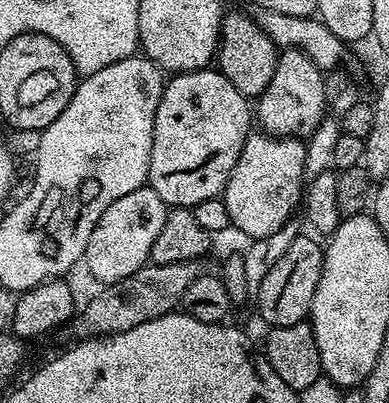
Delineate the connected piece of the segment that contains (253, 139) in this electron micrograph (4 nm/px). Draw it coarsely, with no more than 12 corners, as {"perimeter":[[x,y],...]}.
{"perimeter":[[250,133],[223,191],[249,240],[298,213],[302,139]]}

